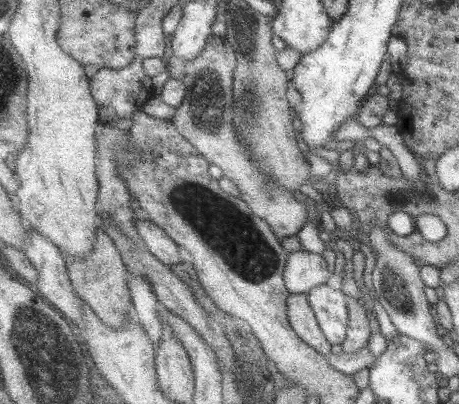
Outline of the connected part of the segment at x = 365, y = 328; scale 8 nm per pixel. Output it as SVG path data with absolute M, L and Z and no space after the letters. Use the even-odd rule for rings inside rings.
M353 299L348 307L350 310L350 329L342 346L343 351L347 354L355 354L369 344L374 328L371 328L371 319L367 316L365 305L360 304L359 300Z

